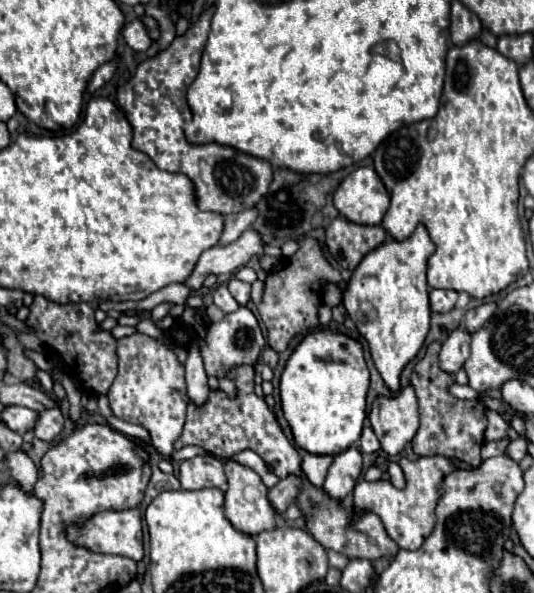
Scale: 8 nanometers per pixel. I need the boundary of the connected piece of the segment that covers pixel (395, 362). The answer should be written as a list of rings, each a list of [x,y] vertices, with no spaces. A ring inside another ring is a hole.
[[[419,226],[413,236],[403,242],[389,238],[361,260],[343,292],[347,314],[355,322],[359,334],[367,340],[373,364],[391,392],[401,388],[401,372],[419,354],[429,332],[431,308],[425,272],[433,252],[435,244],[425,226]]]

